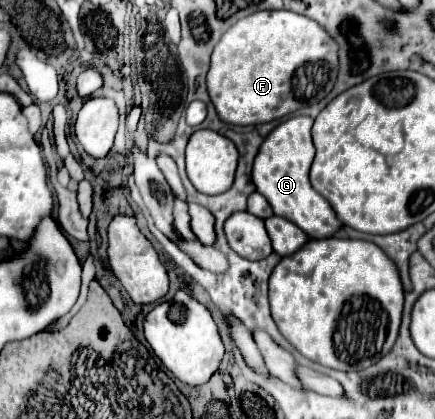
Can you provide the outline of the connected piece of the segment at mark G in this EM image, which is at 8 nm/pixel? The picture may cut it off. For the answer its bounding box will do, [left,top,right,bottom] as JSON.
[252,115,342,239]

